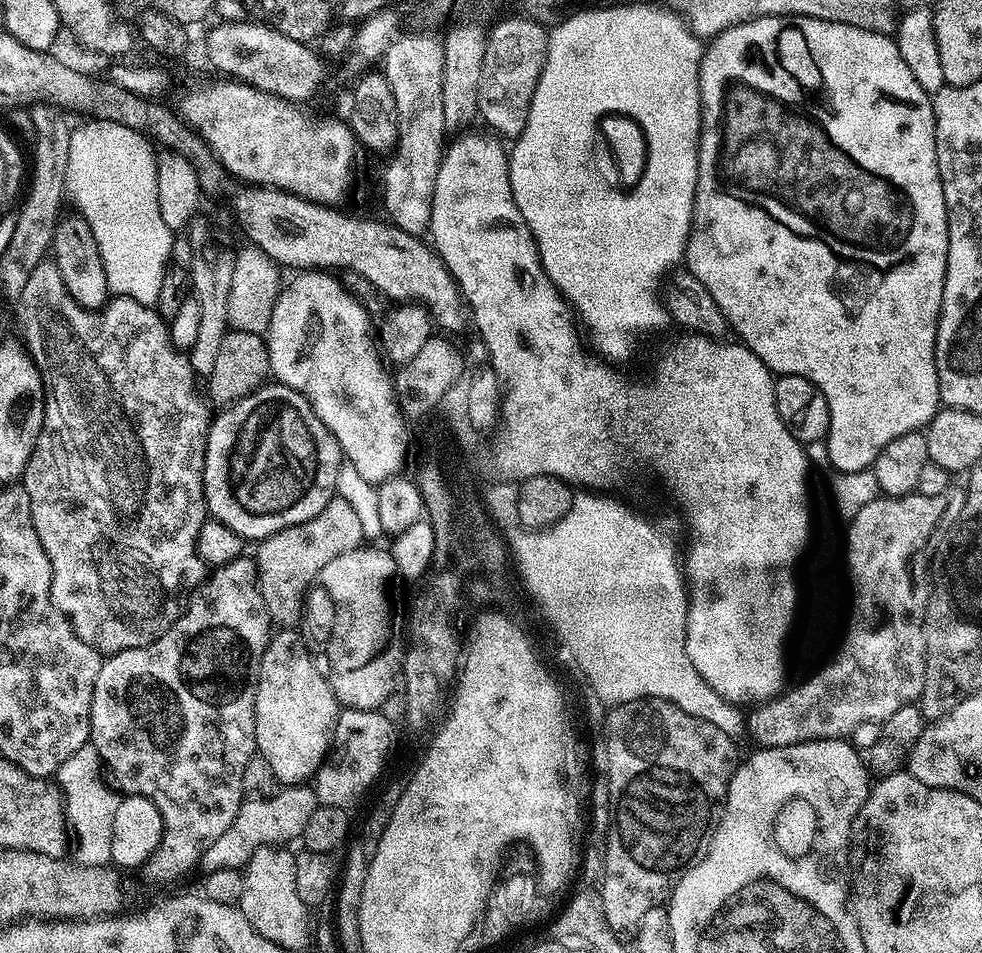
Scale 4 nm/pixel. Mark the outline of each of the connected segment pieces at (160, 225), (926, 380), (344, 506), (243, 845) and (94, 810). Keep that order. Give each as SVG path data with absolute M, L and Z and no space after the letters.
M89 119L81 128L72 128L70 154L65 178L65 193L77 213L90 226L106 266L108 291L113 297L125 296L143 304L155 305L162 287L164 271L171 256L174 233L162 222L162 210L158 210L157 153L143 132L135 132L130 126L122 126L109 120Z
M767 16L767 17L766 17L766 18L758 18L758 19L757 19L757 20L751 20L751 21L750 21L750 22L746 22L746 23L745 23L745 24L739 24L739 25L738 25L738 26L734 26L734 27L733 27L733 28L728 28L728 29L727 29L727 30L726 30L726 31L725 31L725 32L719 32L719 34L717 34L717 35L716 35L716 36L713 36L713 37L711 37L711 40L710 40L710 43L709 43L709 44L708 44L708 45L707 45L707 48L706 48L706 49L705 49L705 51L704 51L704 58L703 58L703 62L702 62L702 63L701 63L701 64L700 64L700 153L699 153L699 154L698 154L698 182L697 182L697 183L696 183L696 205L695 205L695 206L694 206L694 210L693 210L693 211L692 211L692 232L691 232L691 234L689 234L689 236L688 236L688 245L687 245L687 246L686 246L686 250L685 250L685 251L684 251L684 258L683 258L683 263L684 263L684 264L685 264L685 265L686 265L686 268L687 268L687 271L689 271L689 272L691 272L691 274L692 274L692 276L693 276L693 277L694 277L694 278L698 278L698 282L702 282L702 286L706 286L706 290L710 290L710 298L714 298L714 302L718 302L718 310L722 310L722 314L726 314L726 318L727 318L727 319L728 319L728 326L729 326L729 329L731 329L731 331L732 331L732 332L733 332L733 333L735 333L735 332L737 332L737 334L738 334L738 335L740 335L740 336L737 336L737 337L738 337L738 340L739 340L739 343L742 343L742 344L744 344L744 345L746 345L746 347L747 347L747 348L748 348L748 349L750 349L750 350L751 350L751 352L753 352L753 353L754 353L754 354L758 354L758 358L762 358L762 362L763 362L763 363L764 363L764 365L765 365L765 366L767 366L767 368L768 368L768 370L769 370L769 372L771 372L771 373L773 373L773 374L775 374L775 375L776 375L776 376L801 376L801 377L802 377L802 378L806 378L806 379L807 379L807 380L809 380L809 381L810 381L810 382L814 382L814 386L818 386L818 390L822 390L822 394L826 394L826 406L830 406L830 426L829 426L829 427L828 427L828 435L827 435L827 437L826 437L826 443L827 443L827 446L828 446L828 464L829 464L829 465L831 465L831 467L833 467L833 466L834 466L834 467L833 467L833 469L835 469L835 471L836 471L836 472L857 472L857 471L858 471L858 470L862 470L862 469L863 469L863 468L871 468L871 467L872 467L872 465L873 465L873 464L875 464L875 463L876 463L876 459L877 459L877 458L878 458L878 454L882 454L882 450L886 450L886 446L890 446L890 442L894 442L894 440L895 440L895 439L896 439L896 438L902 438L902 436L903 436L903 435L904 435L904 434L910 434L910 433L911 433L911 432L919 432L919 431L921 431L921 430L924 430L924 429L927 429L927 426L928 426L928 423L930 423L930 422L931 422L931 420L932 420L932 419L934 419L934 418L935 418L935 417L936 417L936 414L937 414L937 412L939 412L939 411L940 411L940 409L941 409L941 407L942 407L942 405L941 405L941 402L940 402L940 391L939 391L939 390L938 390L938 370L937 370L937 369L936 369L936 331L937 331L937 330L938 330L938 322L939 322L939 321L940 321L940 311L941 311L941 310L942 310L942 290L943 290L943 289L944 289L944 283L945 283L945 282L946 282L946 254L947 254L947 253L948 253L948 215L947 215L947 214L946 214L946 202L945 202L945 201L944 201L944 195L943 195L943 194L942 194L942 182L941 182L941 181L940 181L940 175L939 175L939 174L938 174L938 158L937 158L937 157L936 157L936 127L935 127L935 126L934 126L934 110L933 110L933 109L932 109L932 96L931 96L931 95L930 95L930 93L929 93L929 92L927 92L927 91L926 91L926 90L922 90L922 86L918 86L918 81L916 81L916 80L915 80L915 78L914 78L914 74L910 74L910 66L906 66L906 62L905 62L905 60L903 60L903 59L902 59L902 54L898 54L898 46L897 46L897 45L896 45L896 41L895 41L895 39L893 39L893 37L892 37L892 36L891 36L891 35L888 35L888 34L885 34L885 33L882 33L882 32L871 32L871 31L870 31L870 30L866 30L866 29L865 29L865 28L859 28L859 27L858 27L858 26L850 26L850 25L849 25L849 24L843 24L843 23L842 23L842 22L830 22L830 21L829 21L829 20L819 20L819 19L818 19L818 18L810 18L810 17L809 17L809 16Z
M335 495L314 518L286 530L278 530L255 545L256 578L266 602L268 617L280 630L292 630L304 618L306 597L326 562L365 543L362 525L346 498Z
M307 783L284 786L274 793L272 797L260 799L248 798L241 804L234 822L222 833L222 838L206 850L202 861L205 873L223 868L243 869L259 848L273 846L288 846L299 841L302 830L306 830L306 822L310 822L310 814L318 807L315 787Z
M89 742L70 754L70 758L66 758L66 762L62 762L60 769L54 773L54 780L64 797L64 815L74 837L74 846L76 842L75 863L81 868L103 868L111 865L110 838L114 834L114 813L118 811L121 797L106 779L96 747Z

